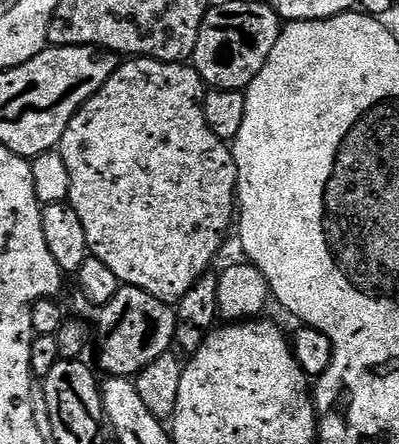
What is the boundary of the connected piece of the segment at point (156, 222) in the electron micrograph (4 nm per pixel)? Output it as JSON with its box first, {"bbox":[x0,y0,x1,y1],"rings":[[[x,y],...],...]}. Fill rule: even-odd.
{"bbox":[59,58,237,304],"rings":[[[138,58],[125,60],[118,65],[116,72],[109,77],[107,84],[103,84],[103,88],[99,88],[99,92],[95,92],[95,96],[91,100],[87,100],[87,104],[80,110],[78,114],[71,120],[71,124],[67,124],[67,132],[63,132],[59,153],[63,156],[63,164],[67,164],[67,173],[71,176],[71,192],[69,193],[69,205],[75,208],[75,212],[79,212],[79,220],[83,220],[83,232],[87,232],[87,244],[92,257],[103,260],[103,264],[107,264],[107,268],[111,268],[111,272],[115,272],[115,276],[122,284],[126,286],[134,286],[143,292],[147,292],[151,296],[155,296],[160,302],[168,302],[175,304],[183,296],[187,296],[187,292],[194,286],[199,279],[210,269],[209,266],[213,262],[213,257],[221,250],[221,245],[225,242],[225,237],[229,234],[229,225],[235,222],[235,203],[237,201],[237,169],[235,168],[235,160],[233,159],[233,151],[226,143],[222,142],[219,136],[215,136],[215,132],[211,132],[211,128],[207,124],[207,116],[203,116],[201,104],[203,101],[203,83],[199,72],[194,70],[192,65],[182,64],[180,62],[160,62],[154,58]]]}

